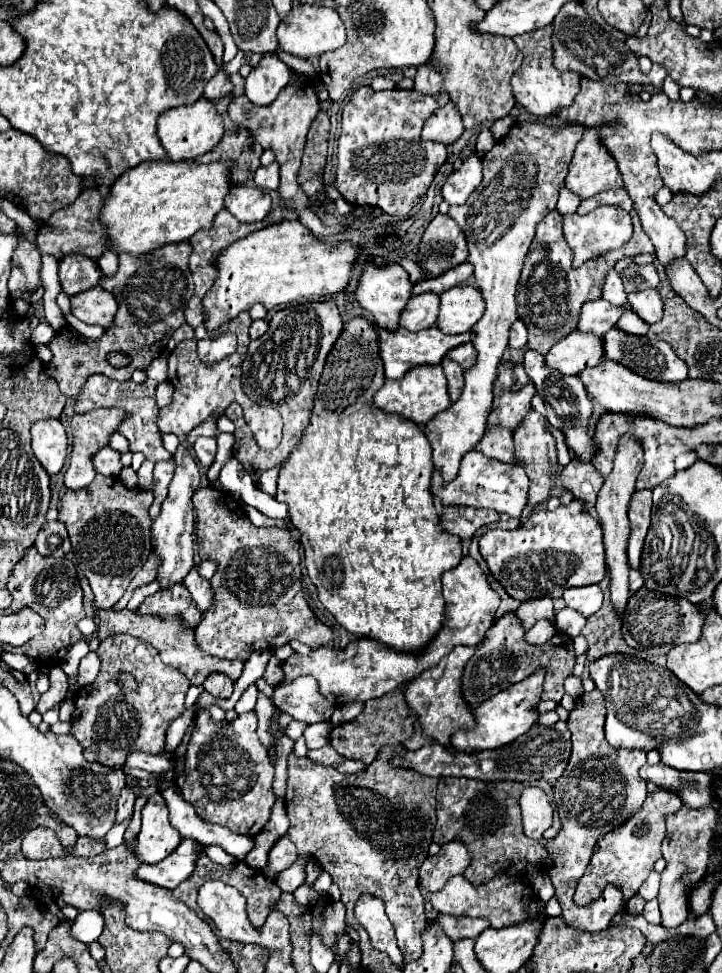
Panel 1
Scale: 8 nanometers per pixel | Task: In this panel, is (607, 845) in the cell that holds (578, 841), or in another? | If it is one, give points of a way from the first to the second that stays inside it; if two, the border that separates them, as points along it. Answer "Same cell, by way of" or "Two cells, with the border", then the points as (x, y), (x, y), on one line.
Two cells, with the border (597, 841), (603, 835), (620, 827), (624, 822), (627, 822), (627, 819), (631, 818), (631, 815), (639, 811), (648, 793)

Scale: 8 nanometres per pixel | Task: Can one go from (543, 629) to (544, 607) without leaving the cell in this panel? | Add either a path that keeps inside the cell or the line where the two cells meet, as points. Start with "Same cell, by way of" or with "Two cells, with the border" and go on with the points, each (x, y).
Two cells, with the border (526, 632), (531, 630), (535, 623), (542, 619), (550, 620), (554, 623)

